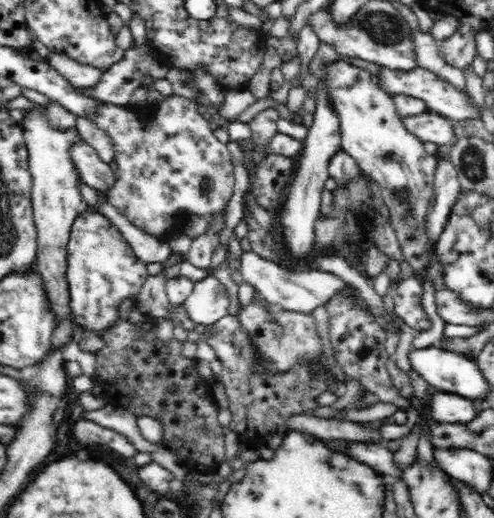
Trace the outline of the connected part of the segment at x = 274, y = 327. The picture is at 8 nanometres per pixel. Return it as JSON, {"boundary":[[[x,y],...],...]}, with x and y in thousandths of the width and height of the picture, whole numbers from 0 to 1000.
{"boundary":[[[518,564],[510,581],[490,593],[478,608],[488,624],[490,639],[498,639],[510,649],[524,681],[536,689],[538,697],[545,697],[538,714],[547,714],[547,718],[579,716],[603,697],[632,701],[654,689],[652,658],[644,649],[640,622],[630,604],[583,600],[581,597],[559,602],[547,585]]]}

